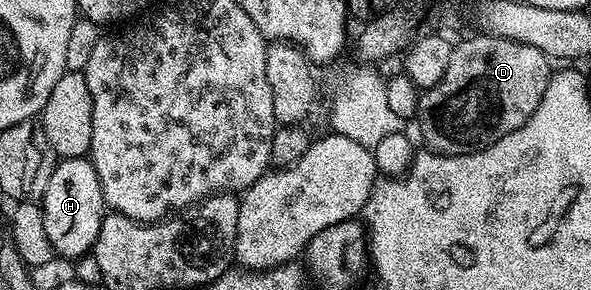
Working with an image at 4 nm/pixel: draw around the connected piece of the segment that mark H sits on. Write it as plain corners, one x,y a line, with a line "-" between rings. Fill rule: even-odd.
90,157
56,161
55,171
53,176
49,176
49,184
41,199
41,209
49,244
60,259
63,257
74,260
94,251
97,232
101,232
105,207
101,184
97,180
97,172

